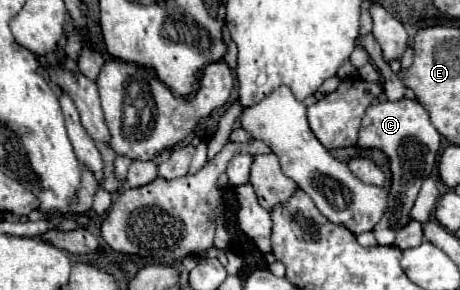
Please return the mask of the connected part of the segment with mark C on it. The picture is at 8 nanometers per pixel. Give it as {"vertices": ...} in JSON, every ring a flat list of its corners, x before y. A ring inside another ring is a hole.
{"vertices":[[402,98,398,102,378,102,372,104,364,118,362,118,362,128,360,128,360,138,358,138,358,146,364,148,380,148,386,152,386,156,390,158,390,168,392,168,392,188,390,188,390,196,388,196,388,208,380,220,380,224,374,228,374,236,378,240,378,244,392,244,398,230,404,228,408,224,408,212,418,196,418,190,424,182,424,178,430,176,434,162,436,162,436,154,440,150,440,132,432,126,430,122,430,114,426,110,426,106,420,100,410,100,410,98]]}

